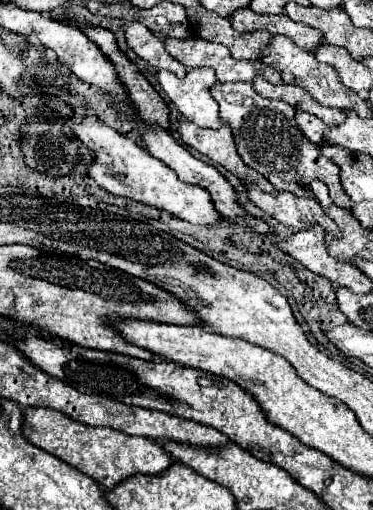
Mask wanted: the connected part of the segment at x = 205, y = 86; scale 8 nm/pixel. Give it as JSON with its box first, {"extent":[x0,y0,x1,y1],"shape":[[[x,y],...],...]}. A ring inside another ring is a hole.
{"extent":[157,68,219,128],"shape":[[[191,68],[183,78],[177,78],[169,70],[159,70],[157,82],[187,120],[199,126],[219,128],[219,108],[209,94],[209,88],[217,82],[211,68]]]}

